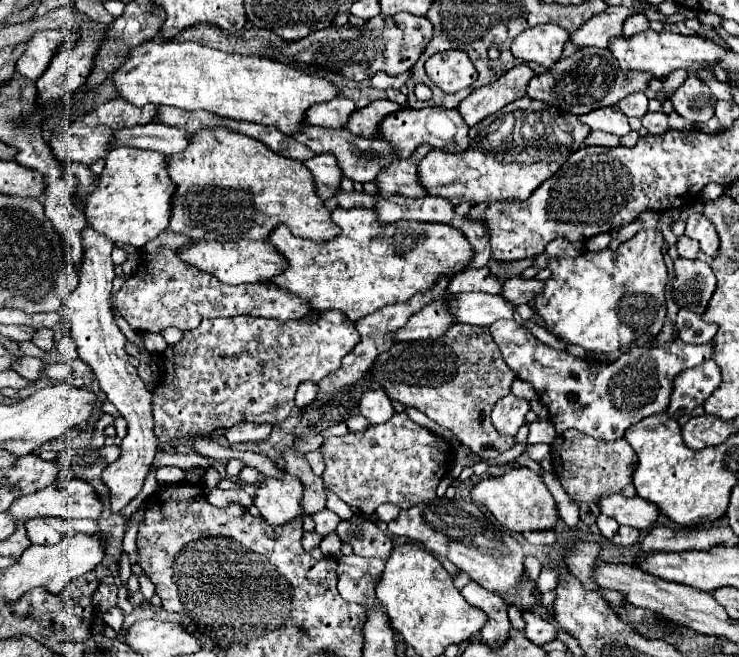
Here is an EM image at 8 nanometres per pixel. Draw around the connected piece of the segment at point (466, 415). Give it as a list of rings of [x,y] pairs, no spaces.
[[[453,325],[449,331],[433,341],[417,343],[417,341],[399,341],[389,351],[381,353],[373,367],[371,375],[381,385],[381,389],[395,401],[399,401],[405,407],[415,407],[421,413],[425,413],[431,421],[441,425],[443,429],[449,429],[463,445],[471,447],[479,457],[483,459],[495,459],[499,453],[509,449],[515,439],[501,435],[489,415],[493,411],[493,405],[503,399],[511,391],[513,383],[513,371],[507,367],[507,363],[501,357],[499,347],[495,345],[493,337],[489,335],[489,327],[477,327],[477,325]]]

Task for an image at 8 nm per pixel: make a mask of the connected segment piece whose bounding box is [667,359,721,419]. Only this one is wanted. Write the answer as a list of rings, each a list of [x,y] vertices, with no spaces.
[[[713,359],[693,369],[685,369],[681,375],[673,379],[671,403],[667,407],[667,415],[679,419],[681,415],[691,413],[697,405],[703,405],[703,401],[719,387],[719,383],[721,383],[721,371]]]

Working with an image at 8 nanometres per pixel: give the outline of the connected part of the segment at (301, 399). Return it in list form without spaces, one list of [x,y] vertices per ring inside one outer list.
[[[301,383],[295,395],[295,405],[297,407],[305,407],[307,403],[311,403],[315,399],[317,393],[317,385],[315,383]]]

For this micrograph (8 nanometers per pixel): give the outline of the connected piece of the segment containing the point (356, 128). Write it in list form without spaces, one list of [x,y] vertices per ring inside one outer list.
[[[387,99],[381,101],[373,101],[363,109],[353,111],[353,115],[349,115],[349,123],[345,123],[347,131],[353,131],[353,135],[365,135],[365,137],[373,137],[377,133],[377,125],[379,121],[389,115],[403,109],[397,103],[391,103]]]

